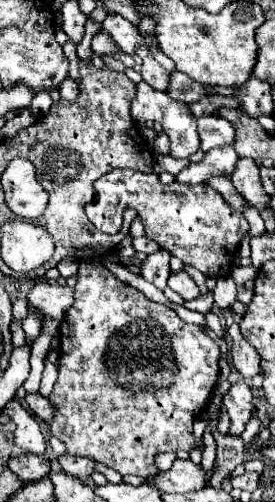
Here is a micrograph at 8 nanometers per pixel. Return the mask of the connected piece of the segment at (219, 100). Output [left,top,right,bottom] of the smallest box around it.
[189,95,238,117]

